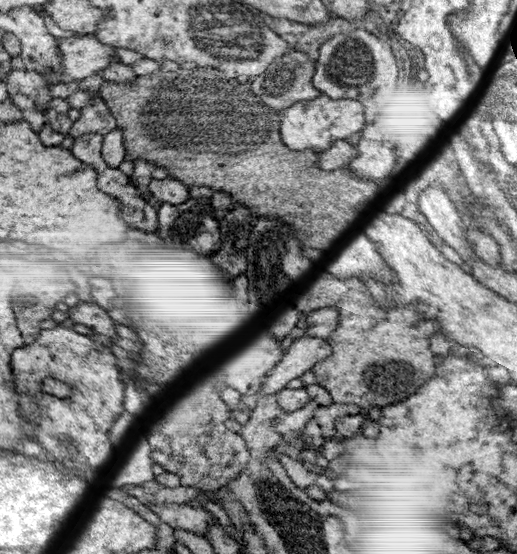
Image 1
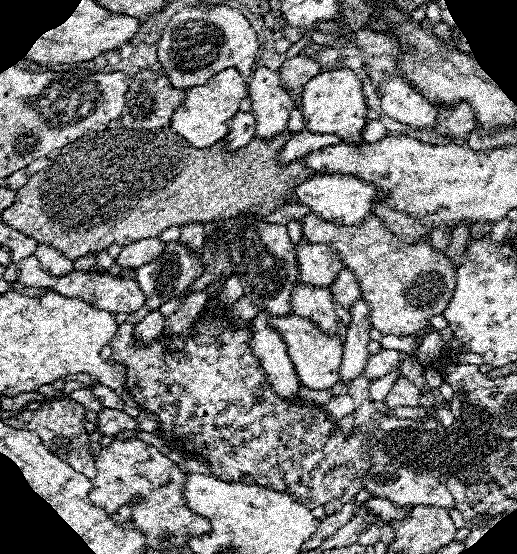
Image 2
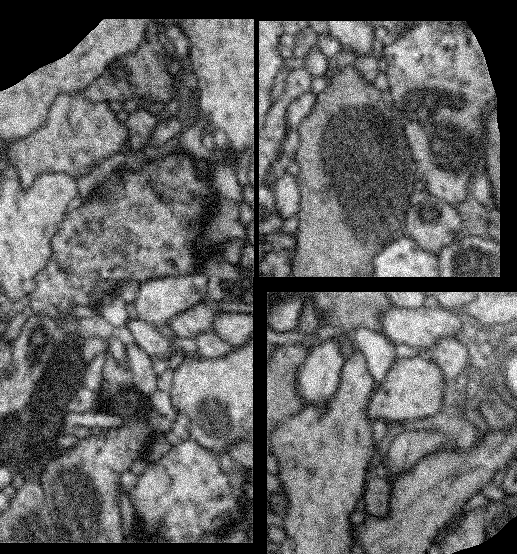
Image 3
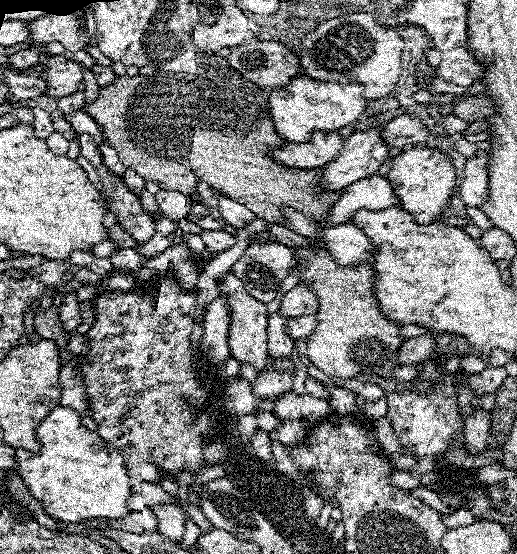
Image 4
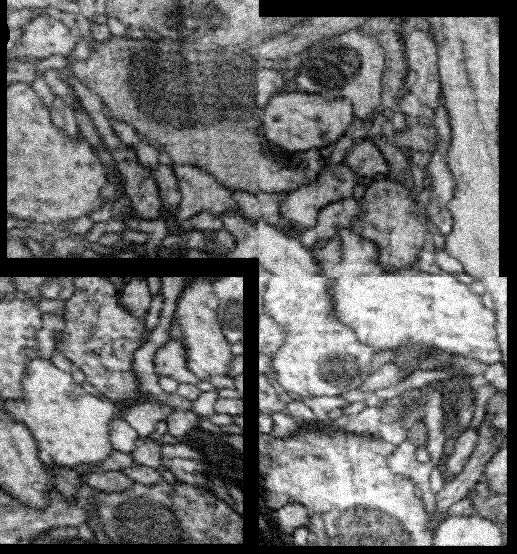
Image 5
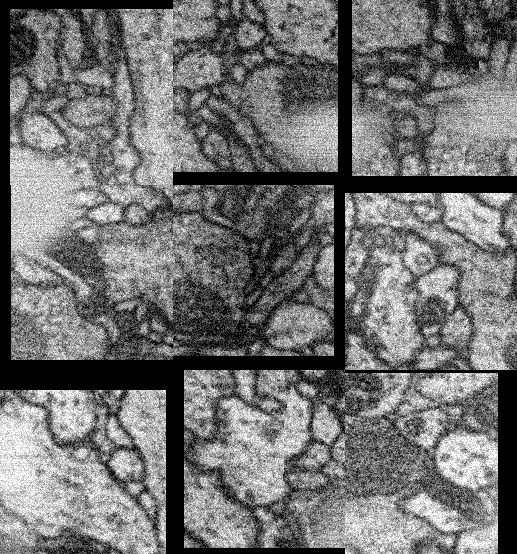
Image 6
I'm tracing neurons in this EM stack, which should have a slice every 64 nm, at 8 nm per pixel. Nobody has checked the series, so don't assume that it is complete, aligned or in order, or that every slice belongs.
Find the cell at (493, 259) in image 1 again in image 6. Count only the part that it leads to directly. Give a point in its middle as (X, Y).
(126, 465)

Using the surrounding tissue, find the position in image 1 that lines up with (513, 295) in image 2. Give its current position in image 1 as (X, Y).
(462, 442)

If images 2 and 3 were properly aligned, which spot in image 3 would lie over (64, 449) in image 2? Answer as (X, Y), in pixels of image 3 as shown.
(115, 77)

